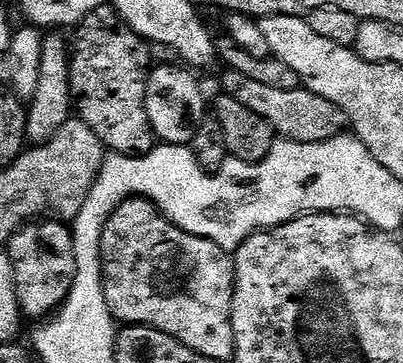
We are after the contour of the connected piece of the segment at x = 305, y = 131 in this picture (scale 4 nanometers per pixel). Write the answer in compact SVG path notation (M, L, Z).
M227 71L224 74L226 96L237 99L237 103L245 103L245 107L249 107L251 111L257 111L257 115L269 122L280 138L297 143L321 143L344 136L348 128L345 111L341 111L337 103L329 103L329 99L313 95L313 91L302 87L293 91L280 91L278 87L265 87L265 83L256 83L254 79L240 73Z

